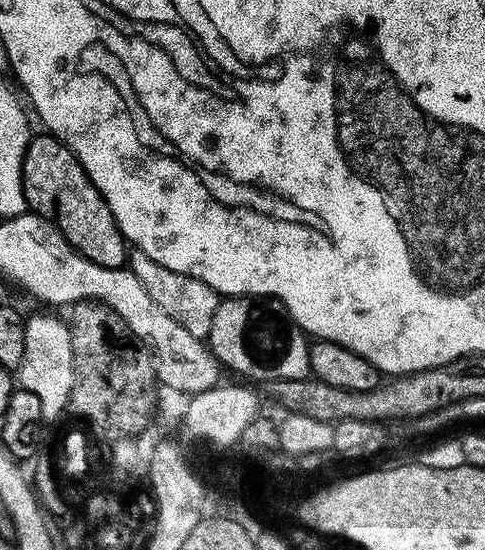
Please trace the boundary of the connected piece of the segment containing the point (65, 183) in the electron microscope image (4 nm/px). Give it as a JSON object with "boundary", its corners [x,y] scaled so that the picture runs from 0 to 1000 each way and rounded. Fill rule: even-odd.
{"boundary":[[[72,247],[54,265],[54,287],[45,293],[45,351],[54,356],[56,375],[80,391],[93,389],[95,329],[113,336],[120,342],[120,360],[111,365],[111,380],[120,385],[115,407],[136,436],[169,465],[206,485],[254,487],[264,475],[264,440],[252,429],[223,369],[186,331],[186,322],[171,311],[159,285],[113,251],[85,247]]]}

